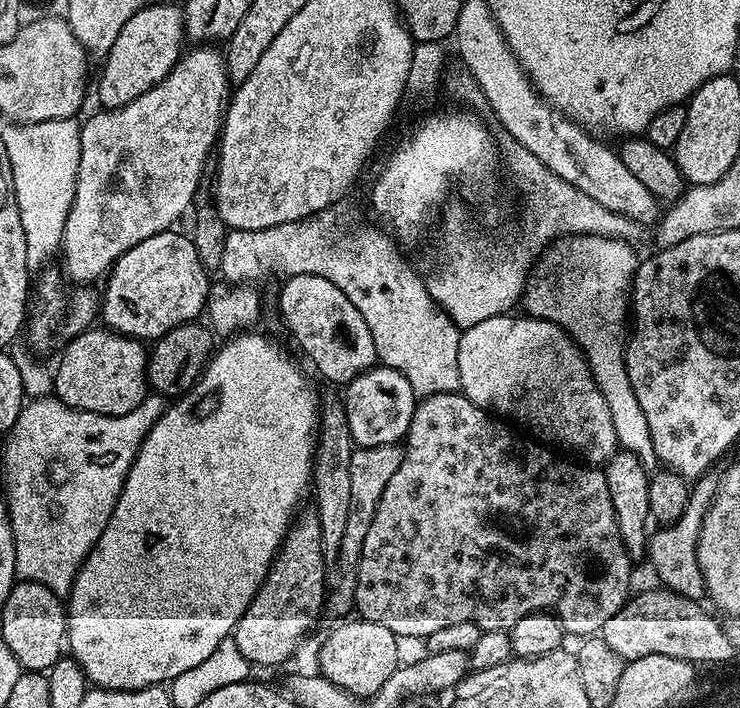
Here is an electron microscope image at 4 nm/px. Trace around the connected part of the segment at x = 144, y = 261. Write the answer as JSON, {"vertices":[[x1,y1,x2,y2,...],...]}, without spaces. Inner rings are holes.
{"vertices":[[177,230,159,232,146,242,138,242,126,254,122,254,107,273,108,285,102,291,99,315,104,316,103,323,111,331,120,332,123,336,133,336,141,342,155,342,161,340,167,332,183,324,193,323,196,316,205,311,210,291,210,272,204,268,191,235,184,236]]}

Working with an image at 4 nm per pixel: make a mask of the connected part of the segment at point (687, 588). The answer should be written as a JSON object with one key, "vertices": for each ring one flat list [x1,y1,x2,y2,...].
{"vertices":[[705,474,691,485,689,501,686,502,685,512,681,517,671,524,657,527,649,535,646,560,652,563,656,576,661,585,676,592,679,596,685,596,691,600,699,601,700,595,705,595,704,579,702,570,698,564,698,546,700,545,700,527,710,510,713,498,716,497,717,477,712,474]]}

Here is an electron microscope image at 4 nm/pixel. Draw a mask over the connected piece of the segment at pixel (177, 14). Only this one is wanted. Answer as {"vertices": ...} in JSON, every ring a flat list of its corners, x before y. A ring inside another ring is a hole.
{"vertices":[[153,2,138,10,138,14,134,14,134,18,122,26,114,46,110,46,107,56,103,57,104,69,96,84,96,96,104,103,101,105,108,110,121,108,162,82,180,59,185,44,184,13,179,3]]}

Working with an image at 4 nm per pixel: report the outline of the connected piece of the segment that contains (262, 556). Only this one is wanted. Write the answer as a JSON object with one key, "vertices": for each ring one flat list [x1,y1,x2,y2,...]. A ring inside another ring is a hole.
{"vertices":[[244,330,239,334,233,335,231,338,223,341,224,345,217,347,213,351,211,360,208,361,204,368,204,374,199,381,188,389,187,393,181,395,179,398,167,405,164,413,158,418,158,422,154,422,152,427,148,429,146,438,142,442,142,446,138,450,138,454,134,458,134,462,128,471,126,482,122,486,120,496,116,500,115,506,112,508,110,514,110,522,106,522,106,530,102,530,102,534,98,538,98,542,90,550,90,554,84,559,84,564,76,571,76,580,72,584,72,590,66,597,66,611,68,613,68,634,66,637,66,648,70,653,71,659,79,664,89,685,97,688,109,688,110,690,138,690,139,688,149,688,152,684,159,684,161,686,167,685,172,680,178,678,180,674,191,670,194,666,201,665,214,650,218,649,218,644,223,639,231,637,236,631,236,624,246,614,246,610,250,606,250,602,254,598,254,594,258,594,258,590,262,586,262,582,266,578,266,574,270,570,272,560,276,556,276,551,280,548,280,544,284,541,284,535,288,533,288,529,292,526,292,521,297,515,298,509,301,507,300,496,309,495,310,485,312,481,312,471,314,469,314,445,316,442,316,433,320,423,320,405,322,403,321,397,316,397,316,392,312,389,310,381,304,377,304,372,295,364,294,361,288,357,288,352,280,344,275,344,268,336,259,336,256,330]]}

